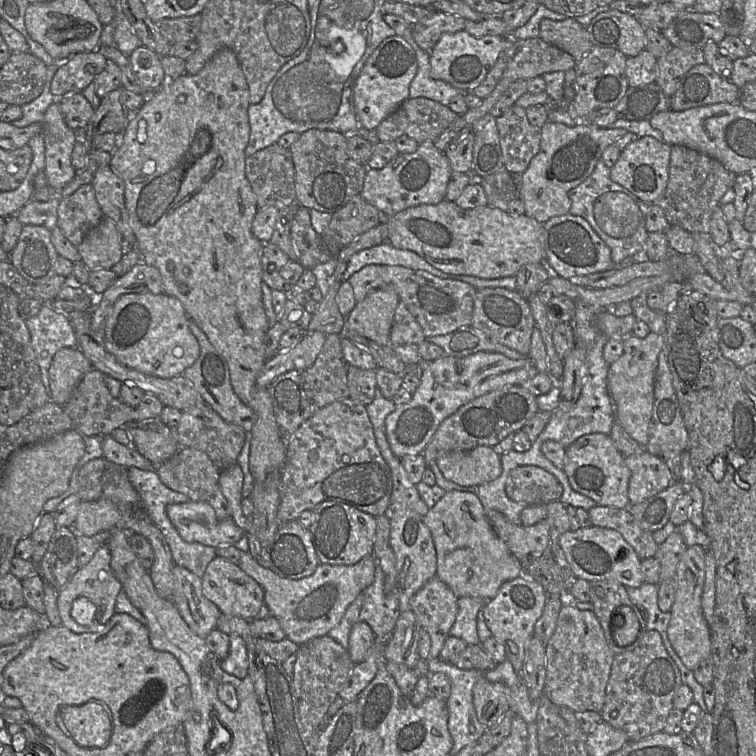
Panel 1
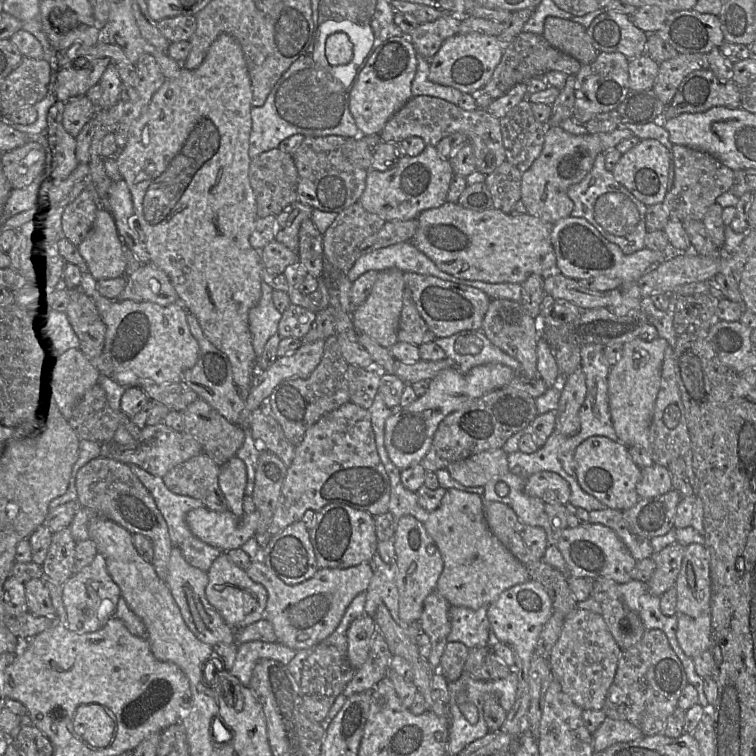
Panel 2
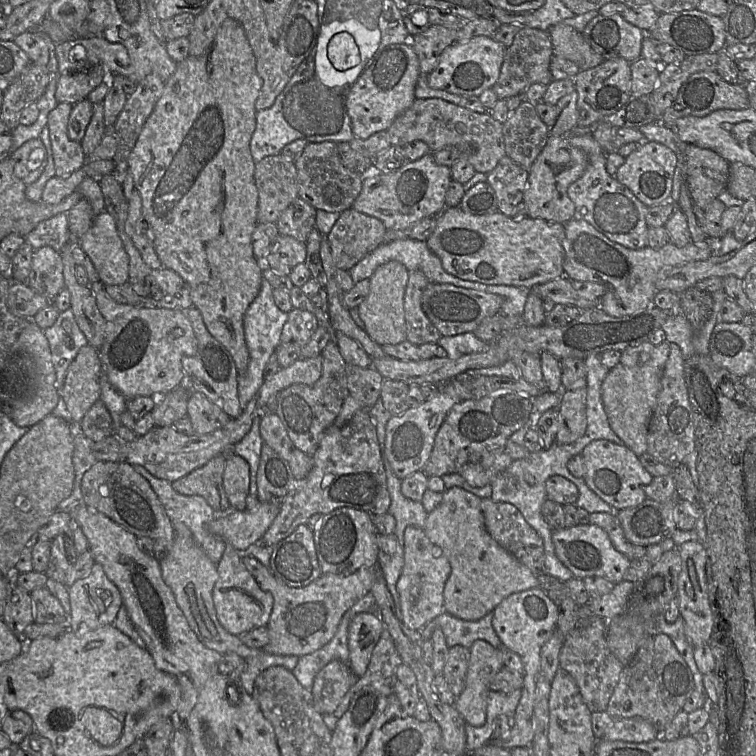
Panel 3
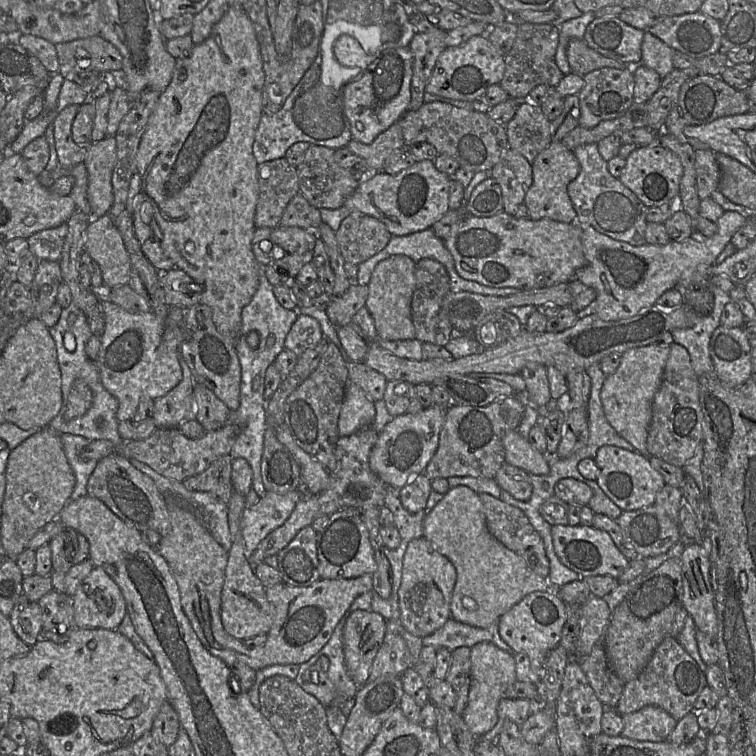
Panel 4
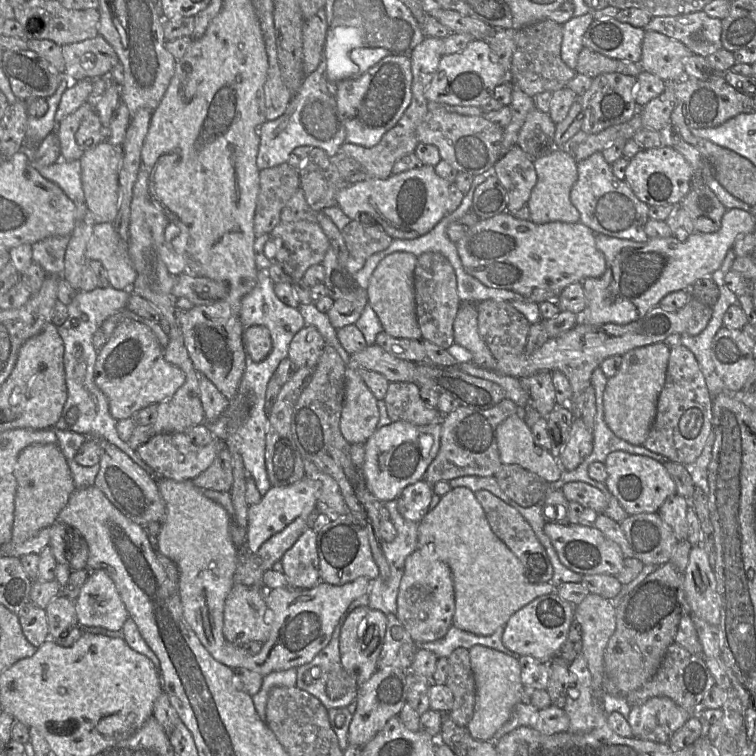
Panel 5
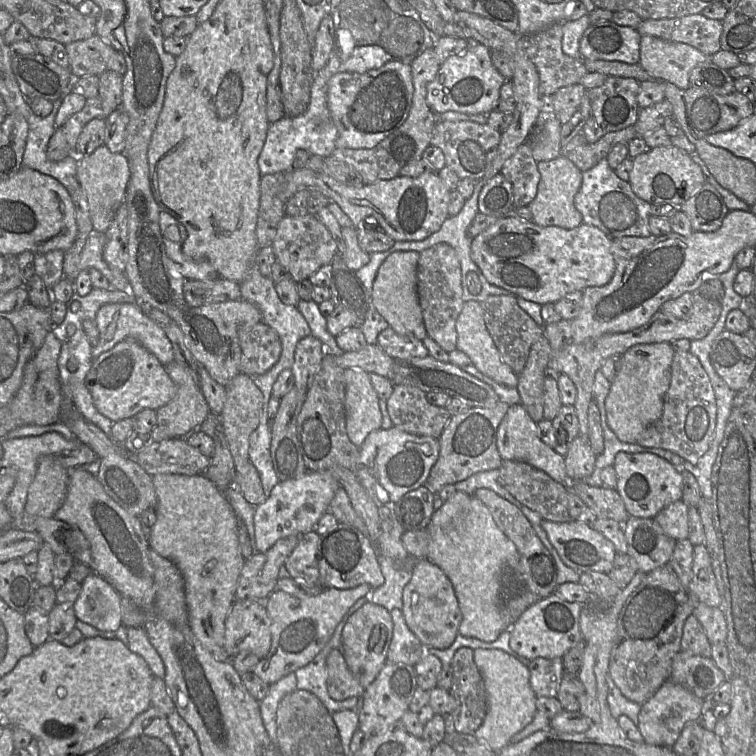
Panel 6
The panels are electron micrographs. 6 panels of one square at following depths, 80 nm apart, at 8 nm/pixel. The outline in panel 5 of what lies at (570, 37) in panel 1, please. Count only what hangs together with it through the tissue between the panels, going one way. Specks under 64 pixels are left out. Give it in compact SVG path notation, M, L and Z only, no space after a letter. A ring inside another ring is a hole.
M586 47L579 52L575 70L591 78L613 72L638 77L642 71L639 63L609 58Z

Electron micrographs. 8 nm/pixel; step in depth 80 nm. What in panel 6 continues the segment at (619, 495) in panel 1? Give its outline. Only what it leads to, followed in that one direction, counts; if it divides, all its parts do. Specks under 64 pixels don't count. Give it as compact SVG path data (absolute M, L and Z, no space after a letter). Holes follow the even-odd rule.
M618 452L613 468L617 474L615 490L621 496L630 517L655 518L661 510L682 499L681 471L655 454Z

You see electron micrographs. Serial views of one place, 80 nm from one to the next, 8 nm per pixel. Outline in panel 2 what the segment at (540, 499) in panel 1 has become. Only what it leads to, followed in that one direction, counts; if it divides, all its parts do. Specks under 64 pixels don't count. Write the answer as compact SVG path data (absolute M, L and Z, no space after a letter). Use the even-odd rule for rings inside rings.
M541 471L527 478L525 493L542 499L545 503L569 503L569 483L555 472Z

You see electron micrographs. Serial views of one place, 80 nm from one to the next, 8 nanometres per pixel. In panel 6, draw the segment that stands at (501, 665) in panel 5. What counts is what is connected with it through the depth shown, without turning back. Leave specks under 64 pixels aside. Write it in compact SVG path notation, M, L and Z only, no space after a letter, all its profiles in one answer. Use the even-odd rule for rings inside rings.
M478 648L473 650L473 659L483 677L488 698L487 714L474 736L498 753L510 744L515 734L531 723L537 712L537 696L530 685L528 668L506 652L499 649Z

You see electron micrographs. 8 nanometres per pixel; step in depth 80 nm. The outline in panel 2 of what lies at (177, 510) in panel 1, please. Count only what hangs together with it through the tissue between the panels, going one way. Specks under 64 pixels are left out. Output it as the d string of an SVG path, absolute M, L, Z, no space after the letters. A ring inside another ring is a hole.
M205 506L186 515L186 523L193 535L222 552L241 548L253 538L259 519L258 511L238 517L230 510L217 512Z

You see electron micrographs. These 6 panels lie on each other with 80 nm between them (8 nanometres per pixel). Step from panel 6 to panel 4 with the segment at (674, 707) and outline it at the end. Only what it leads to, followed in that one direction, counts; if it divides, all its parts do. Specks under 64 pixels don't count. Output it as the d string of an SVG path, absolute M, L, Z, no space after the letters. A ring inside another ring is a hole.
M653 705L622 717L624 727L621 735L637 741L667 741L678 722L667 711Z

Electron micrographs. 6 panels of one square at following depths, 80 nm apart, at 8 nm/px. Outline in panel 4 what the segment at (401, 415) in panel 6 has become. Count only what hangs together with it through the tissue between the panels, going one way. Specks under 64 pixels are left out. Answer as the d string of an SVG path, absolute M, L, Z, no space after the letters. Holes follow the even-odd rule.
M388 380L383 401L393 417L419 413L424 409L417 399L415 385L404 380Z

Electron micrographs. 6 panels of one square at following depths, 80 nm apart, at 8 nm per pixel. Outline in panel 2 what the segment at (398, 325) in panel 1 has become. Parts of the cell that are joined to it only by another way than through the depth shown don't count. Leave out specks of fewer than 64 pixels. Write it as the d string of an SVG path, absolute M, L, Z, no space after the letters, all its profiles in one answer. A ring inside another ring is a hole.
M405 287L402 301L403 306L397 332L398 341L411 343L416 346L434 342L436 336L419 314L412 292L407 287Z

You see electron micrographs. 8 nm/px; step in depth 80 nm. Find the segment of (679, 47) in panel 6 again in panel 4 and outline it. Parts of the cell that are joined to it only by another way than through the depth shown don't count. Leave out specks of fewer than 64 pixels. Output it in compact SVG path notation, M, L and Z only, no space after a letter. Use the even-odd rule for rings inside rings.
M646 31L642 41L641 63L656 71L662 78L675 69L672 61L673 49L662 40Z

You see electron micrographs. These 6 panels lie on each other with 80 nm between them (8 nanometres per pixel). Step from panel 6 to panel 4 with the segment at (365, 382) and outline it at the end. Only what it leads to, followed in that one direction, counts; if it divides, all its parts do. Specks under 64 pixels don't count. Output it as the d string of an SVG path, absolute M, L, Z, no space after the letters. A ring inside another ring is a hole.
M348 382L338 420L340 437L372 426L375 414L375 403L358 385Z

